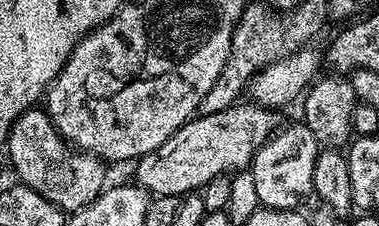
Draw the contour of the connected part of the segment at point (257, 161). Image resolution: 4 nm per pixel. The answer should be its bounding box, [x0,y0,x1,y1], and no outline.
[250,122,322,209]

